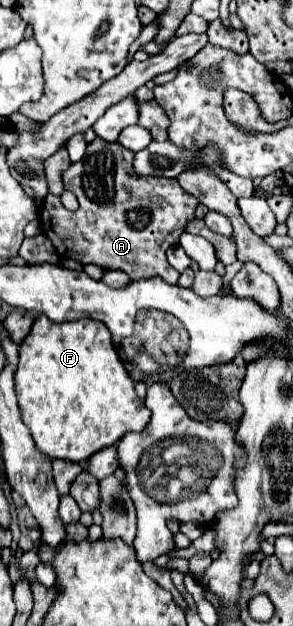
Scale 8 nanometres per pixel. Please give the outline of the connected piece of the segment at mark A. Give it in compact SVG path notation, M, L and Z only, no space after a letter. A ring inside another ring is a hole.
M95 138L89 146L85 156L71 164L63 172L63 186L65 190L73 192L79 200L79 208L75 212L69 212L61 204L61 196L49 194L43 200L43 208L39 210L39 222L43 234L53 242L55 250L63 258L73 258L81 264L97 264L101 268L121 268L129 274L131 280L141 280L149 276L161 276L169 284L177 284L179 272L173 270L165 258L165 252L169 246L177 244L185 224L193 220L197 200L195 196L187 194L175 178L141 178L133 174L133 152L121 148L119 142L105 142L101 138Z

